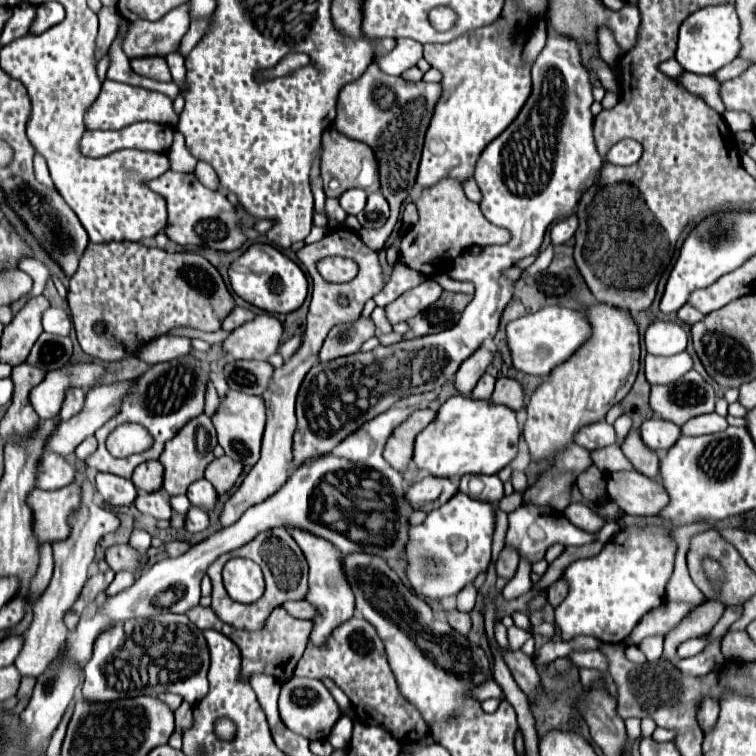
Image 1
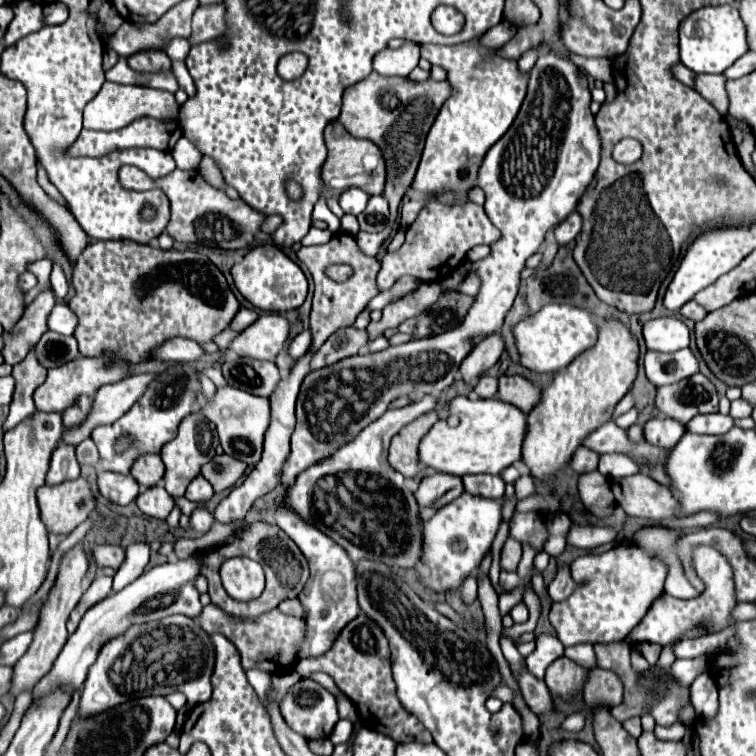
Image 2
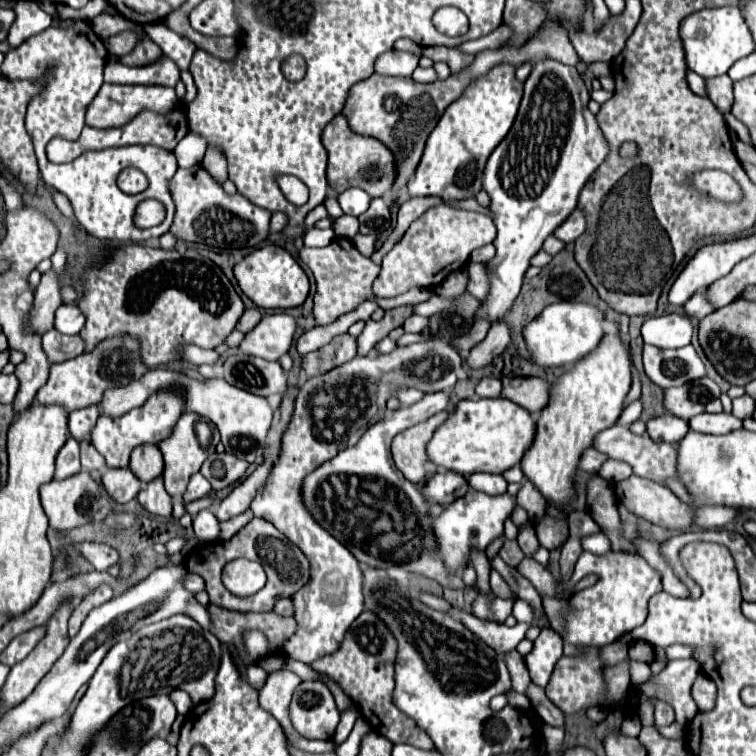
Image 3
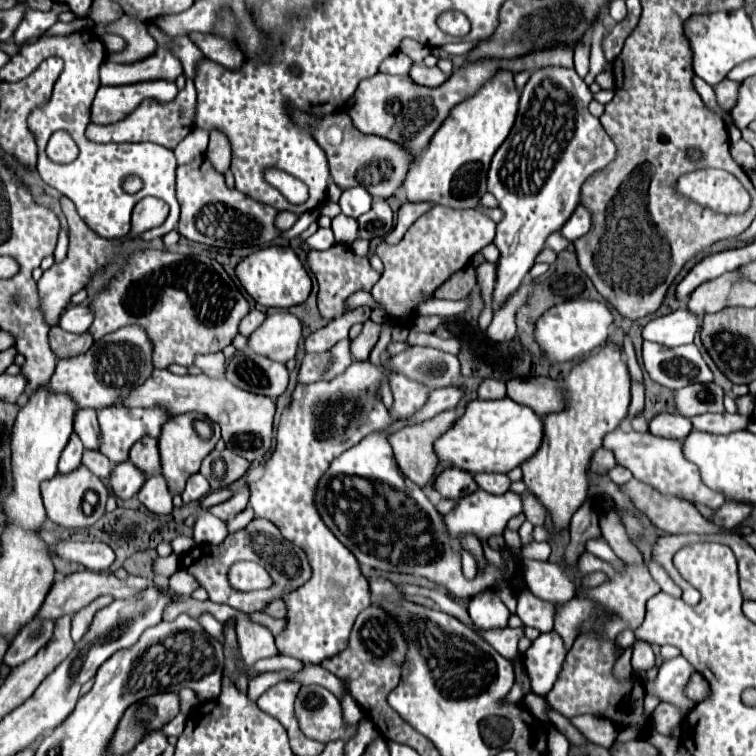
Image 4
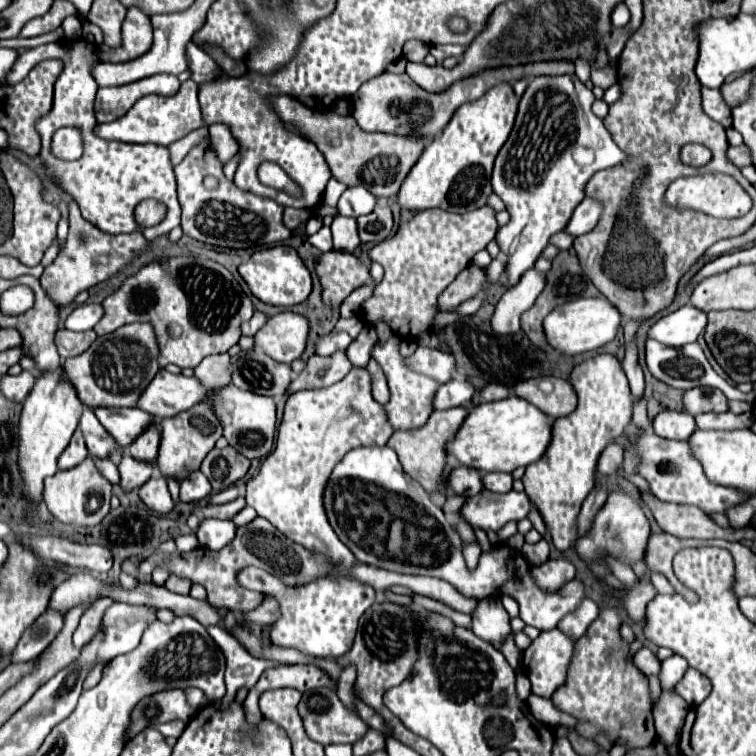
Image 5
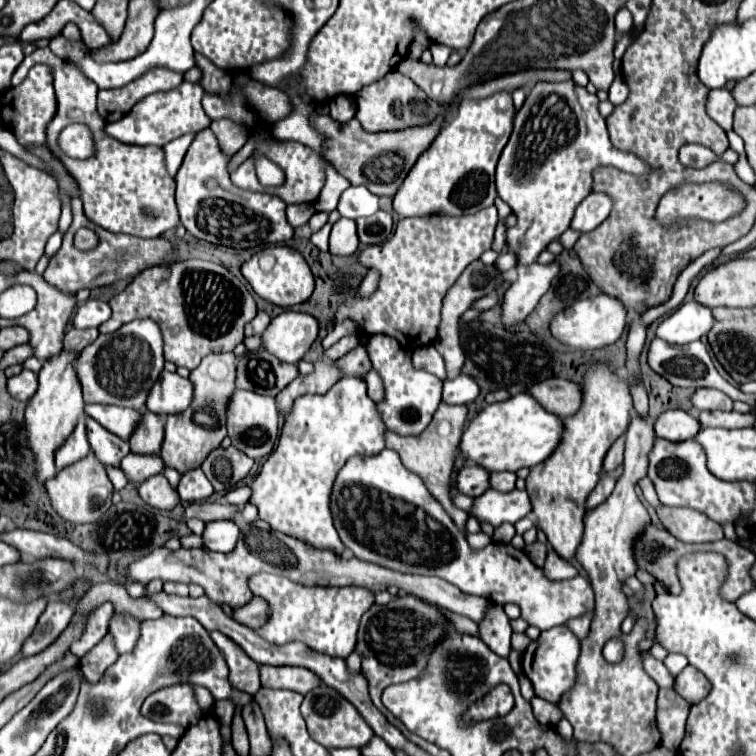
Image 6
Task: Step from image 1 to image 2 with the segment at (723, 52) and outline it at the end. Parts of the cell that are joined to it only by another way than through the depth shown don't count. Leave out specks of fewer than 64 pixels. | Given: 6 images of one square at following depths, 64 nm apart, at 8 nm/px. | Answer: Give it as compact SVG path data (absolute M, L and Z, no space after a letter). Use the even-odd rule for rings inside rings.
M706 6L692 12L680 24L680 60L696 74L722 74L748 52L746 26L736 6Z

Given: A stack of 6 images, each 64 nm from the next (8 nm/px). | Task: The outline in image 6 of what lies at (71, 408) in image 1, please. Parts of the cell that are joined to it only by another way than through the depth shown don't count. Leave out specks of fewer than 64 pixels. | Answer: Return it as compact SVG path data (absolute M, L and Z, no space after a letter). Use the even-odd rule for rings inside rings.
M88 418L86 424L88 424L88 442L96 458L106 466L120 468L120 460L130 452L128 442L114 436L112 432L108 432L104 426L100 426L92 418Z

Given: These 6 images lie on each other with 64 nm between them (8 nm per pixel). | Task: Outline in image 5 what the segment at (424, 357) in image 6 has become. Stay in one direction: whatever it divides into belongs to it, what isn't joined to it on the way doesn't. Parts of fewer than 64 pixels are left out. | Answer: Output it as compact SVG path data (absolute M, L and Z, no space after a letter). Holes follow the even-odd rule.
M418 346L416 352L410 358L406 358L406 364L408 364L408 368L412 368L420 374L428 374L434 380L438 380L440 384L444 384L452 378L450 370L454 368L456 362L454 362L454 356L446 356L444 352L440 352L436 348Z

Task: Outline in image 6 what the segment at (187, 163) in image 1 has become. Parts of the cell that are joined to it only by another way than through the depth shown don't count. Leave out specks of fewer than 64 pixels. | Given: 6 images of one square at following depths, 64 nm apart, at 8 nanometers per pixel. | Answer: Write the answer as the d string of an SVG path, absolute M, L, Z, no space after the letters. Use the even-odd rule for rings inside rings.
M194 134L180 136L180 138L172 140L168 146L164 146L166 170L168 170L168 174L170 174L172 178L176 176L176 172L178 172L178 168L180 168L180 164L182 164L182 158L184 158L184 154L186 154L190 142L192 142L192 136L194 136Z

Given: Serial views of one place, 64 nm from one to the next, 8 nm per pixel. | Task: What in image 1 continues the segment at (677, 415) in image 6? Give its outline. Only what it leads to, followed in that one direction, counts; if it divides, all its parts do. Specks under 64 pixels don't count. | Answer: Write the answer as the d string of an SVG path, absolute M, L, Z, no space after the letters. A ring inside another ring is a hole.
M650 418L648 422L642 424L640 434L642 434L642 440L648 448L658 450L658 452L666 452L676 444L676 440L680 438L682 432L676 424L672 424L668 420Z

